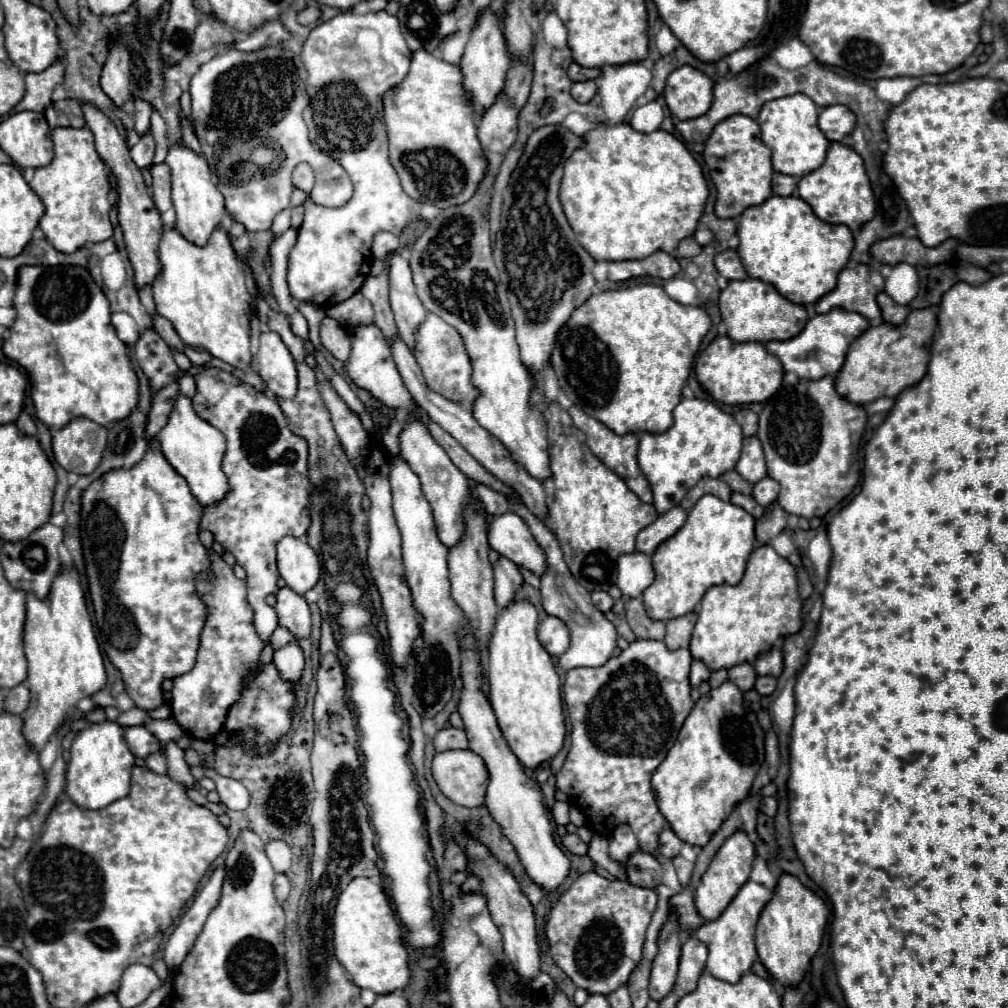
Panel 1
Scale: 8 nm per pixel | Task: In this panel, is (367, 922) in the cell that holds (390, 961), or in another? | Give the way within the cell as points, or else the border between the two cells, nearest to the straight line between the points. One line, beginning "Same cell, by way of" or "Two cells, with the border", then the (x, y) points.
Same cell, by way of (373, 956)

